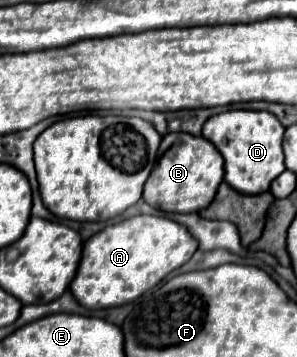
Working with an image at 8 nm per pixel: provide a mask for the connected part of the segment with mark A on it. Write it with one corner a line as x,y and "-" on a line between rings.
133,216
107,226
83,244
81,262
69,292
85,308
113,308
133,302
161,282
169,272
183,266
197,250
197,240
181,224
163,216

